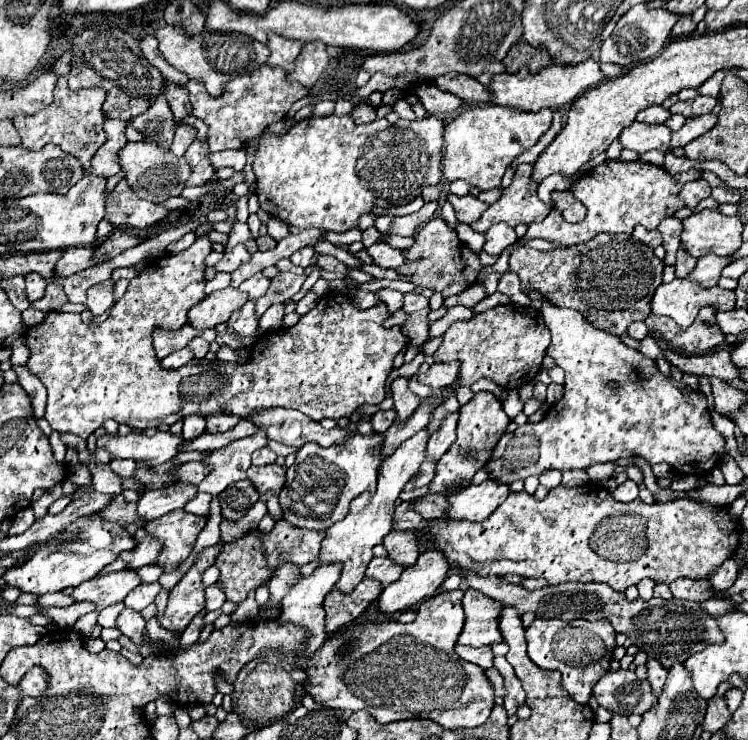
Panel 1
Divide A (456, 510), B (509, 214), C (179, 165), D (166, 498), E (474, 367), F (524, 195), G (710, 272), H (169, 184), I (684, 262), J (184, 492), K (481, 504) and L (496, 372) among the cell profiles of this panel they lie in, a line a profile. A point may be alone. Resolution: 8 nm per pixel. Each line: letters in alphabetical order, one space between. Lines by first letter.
A K
B F
C H
D J
E L
G
I

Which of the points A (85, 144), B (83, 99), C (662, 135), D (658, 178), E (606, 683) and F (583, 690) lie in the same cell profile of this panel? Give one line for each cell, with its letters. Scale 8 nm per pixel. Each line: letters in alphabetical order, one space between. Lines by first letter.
A B
C
D
E
F

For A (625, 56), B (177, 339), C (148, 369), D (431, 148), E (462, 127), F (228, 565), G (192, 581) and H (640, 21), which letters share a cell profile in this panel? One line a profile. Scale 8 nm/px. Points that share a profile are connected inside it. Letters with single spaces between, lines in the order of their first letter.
A H
B
C
D
E
F
G

